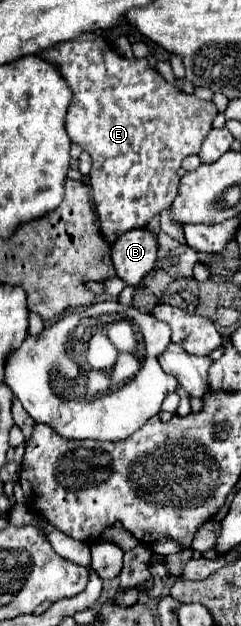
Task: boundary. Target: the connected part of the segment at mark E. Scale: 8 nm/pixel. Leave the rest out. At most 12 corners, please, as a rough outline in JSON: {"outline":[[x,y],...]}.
{"outline":[[94,34],[40,56],[104,238],[174,202],[216,106]]}

